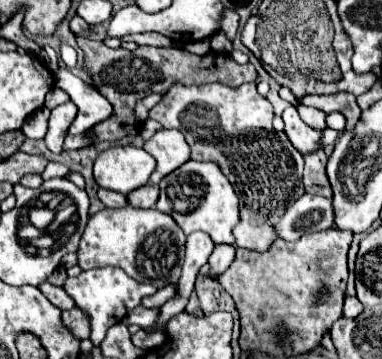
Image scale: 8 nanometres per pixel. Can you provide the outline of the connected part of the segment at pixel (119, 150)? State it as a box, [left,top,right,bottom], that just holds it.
[93,146,155,194]

